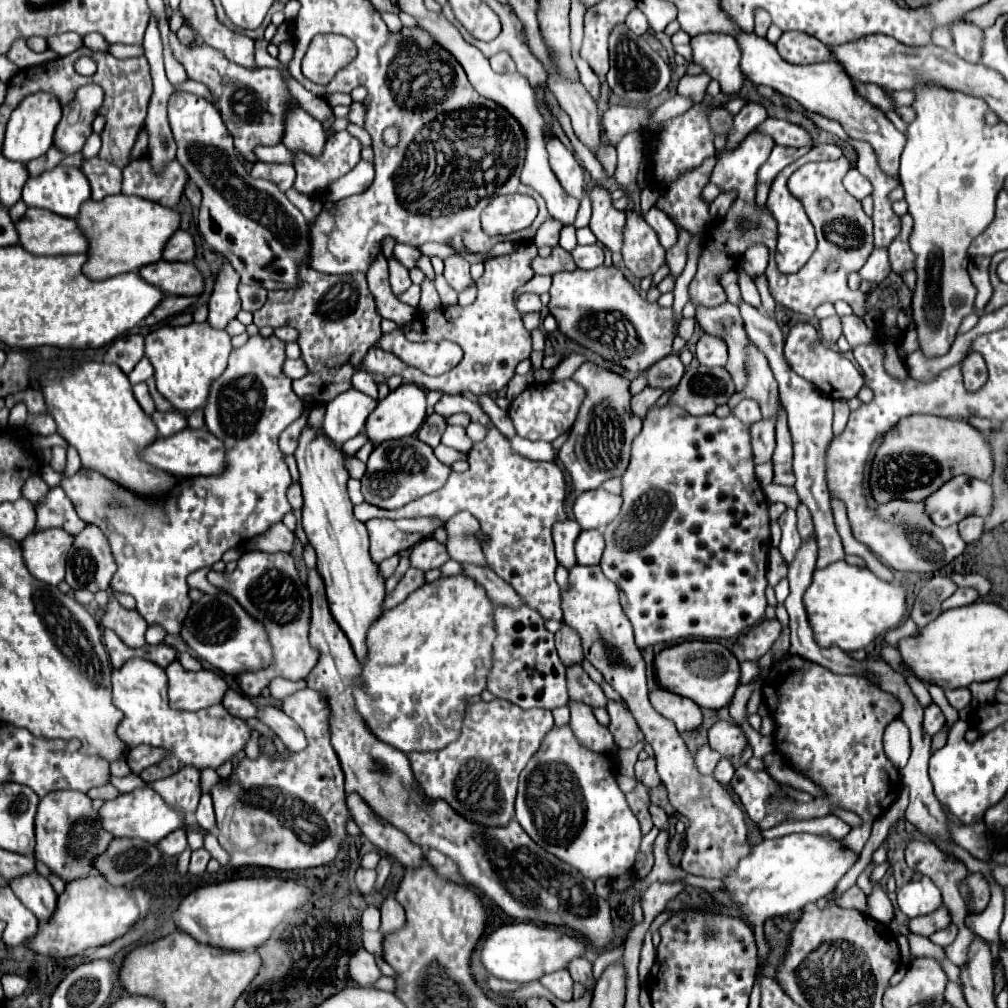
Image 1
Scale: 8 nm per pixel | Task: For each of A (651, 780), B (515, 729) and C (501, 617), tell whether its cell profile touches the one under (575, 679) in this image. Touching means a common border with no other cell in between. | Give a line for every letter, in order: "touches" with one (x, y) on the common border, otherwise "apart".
A: apart
B: apart
C: touches (566, 684)

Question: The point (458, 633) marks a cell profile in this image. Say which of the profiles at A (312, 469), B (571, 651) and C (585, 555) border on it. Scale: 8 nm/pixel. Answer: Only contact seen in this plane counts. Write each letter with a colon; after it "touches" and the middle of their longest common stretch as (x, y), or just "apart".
A: touches (366, 636)
B: apart
C: apart

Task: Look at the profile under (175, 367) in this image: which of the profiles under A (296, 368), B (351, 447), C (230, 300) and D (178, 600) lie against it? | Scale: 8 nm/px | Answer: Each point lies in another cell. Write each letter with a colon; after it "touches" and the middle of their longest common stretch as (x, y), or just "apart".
A: apart
B: apart
C: touches (215, 328)
D: touches (216, 378)

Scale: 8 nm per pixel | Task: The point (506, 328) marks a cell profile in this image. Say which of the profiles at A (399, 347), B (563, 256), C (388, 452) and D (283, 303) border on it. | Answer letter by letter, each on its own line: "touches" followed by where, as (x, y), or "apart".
A: touches (420, 342)
B: touches (530, 266)
C: apart
D: touches (365, 357)

